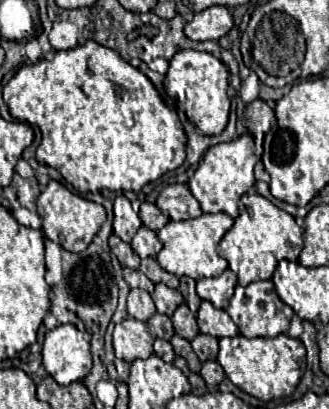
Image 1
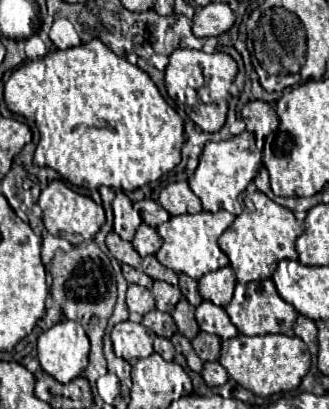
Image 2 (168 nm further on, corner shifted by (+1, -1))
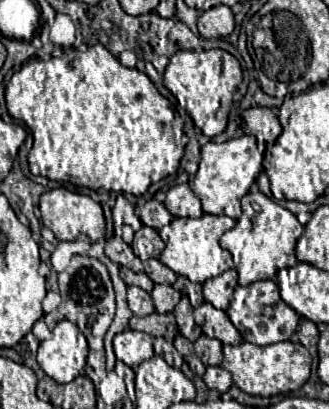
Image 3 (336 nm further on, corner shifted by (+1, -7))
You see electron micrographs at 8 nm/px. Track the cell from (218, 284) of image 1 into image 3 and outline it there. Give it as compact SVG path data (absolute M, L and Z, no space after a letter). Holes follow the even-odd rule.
M229 269L229 271L225 271L225 273L203 283L203 297L215 309L225 311L225 309L229 309L235 287L237 287L237 271Z

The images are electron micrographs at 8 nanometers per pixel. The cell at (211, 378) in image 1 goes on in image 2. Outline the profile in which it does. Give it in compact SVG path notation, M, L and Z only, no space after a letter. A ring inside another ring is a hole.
M205 363L205 367L203 367L203 371L201 371L201 375L203 375L203 379L205 379L205 383L209 385L209 387L219 387L219 385L225 385L225 381L229 379L227 377L227 371L221 367L221 363Z

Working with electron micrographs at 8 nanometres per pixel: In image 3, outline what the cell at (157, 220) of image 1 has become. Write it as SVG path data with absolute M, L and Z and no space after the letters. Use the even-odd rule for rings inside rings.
M149 199L141 209L139 209L139 217L141 221L147 225L147 227L153 227L153 229L161 229L165 227L173 215L165 209L165 205L157 199Z

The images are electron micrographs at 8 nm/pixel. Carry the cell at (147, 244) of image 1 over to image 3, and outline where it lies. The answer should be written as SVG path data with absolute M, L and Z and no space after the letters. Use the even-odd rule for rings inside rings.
M141 227L137 233L135 233L135 239L133 239L133 251L135 255L141 259L141 261L147 261L151 257L159 257L165 249L165 243L163 239L159 237L159 233L153 229L153 227Z

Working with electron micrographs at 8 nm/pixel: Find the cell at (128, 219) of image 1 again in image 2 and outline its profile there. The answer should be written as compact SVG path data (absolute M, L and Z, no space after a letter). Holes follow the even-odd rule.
M117 191L117 197L113 201L113 213L115 213L115 233L121 239L131 241L137 227L141 225L141 215L133 209L133 203L123 191Z

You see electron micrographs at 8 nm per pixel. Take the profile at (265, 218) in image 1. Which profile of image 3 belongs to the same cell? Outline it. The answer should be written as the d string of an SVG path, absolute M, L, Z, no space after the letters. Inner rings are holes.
M261 191L245 195L241 205L243 215L237 219L237 225L231 231L223 233L221 239L221 247L233 255L238 285L245 287L261 279L273 279L281 267L295 267L295 243L303 235L303 225L297 221L297 217L289 209L271 201ZM251 203L257 203L259 211L255 211Z

